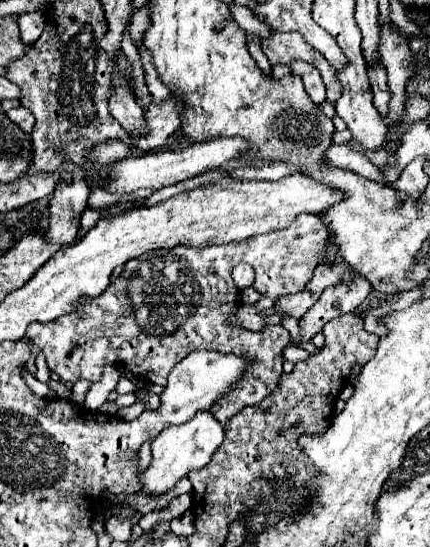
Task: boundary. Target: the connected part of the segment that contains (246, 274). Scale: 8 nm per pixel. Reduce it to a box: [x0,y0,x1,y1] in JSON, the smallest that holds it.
[232,262,254,290]

